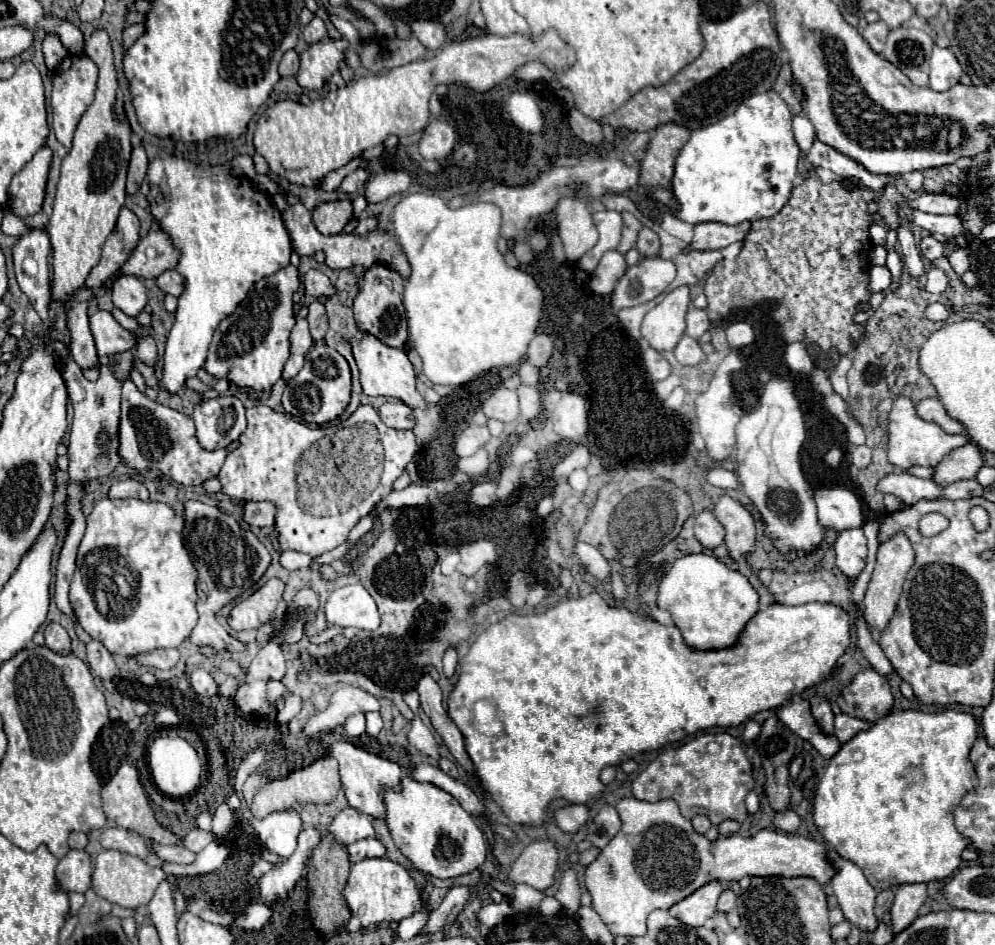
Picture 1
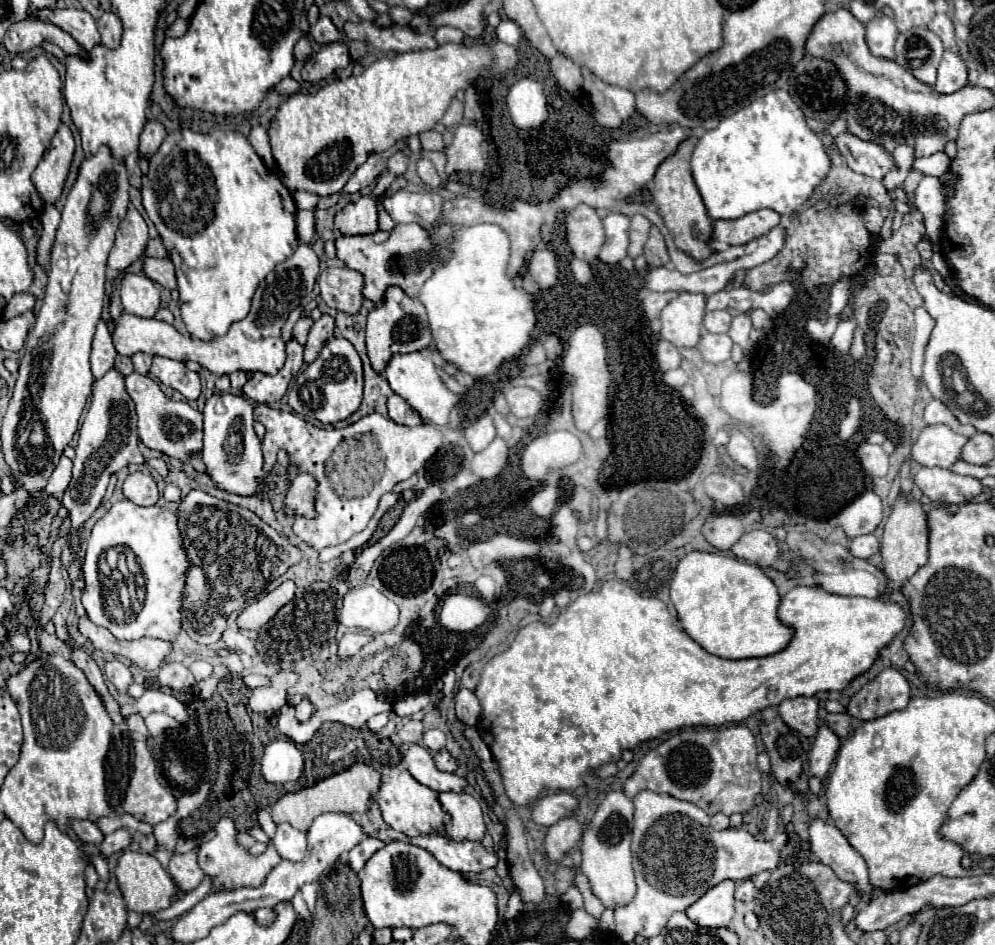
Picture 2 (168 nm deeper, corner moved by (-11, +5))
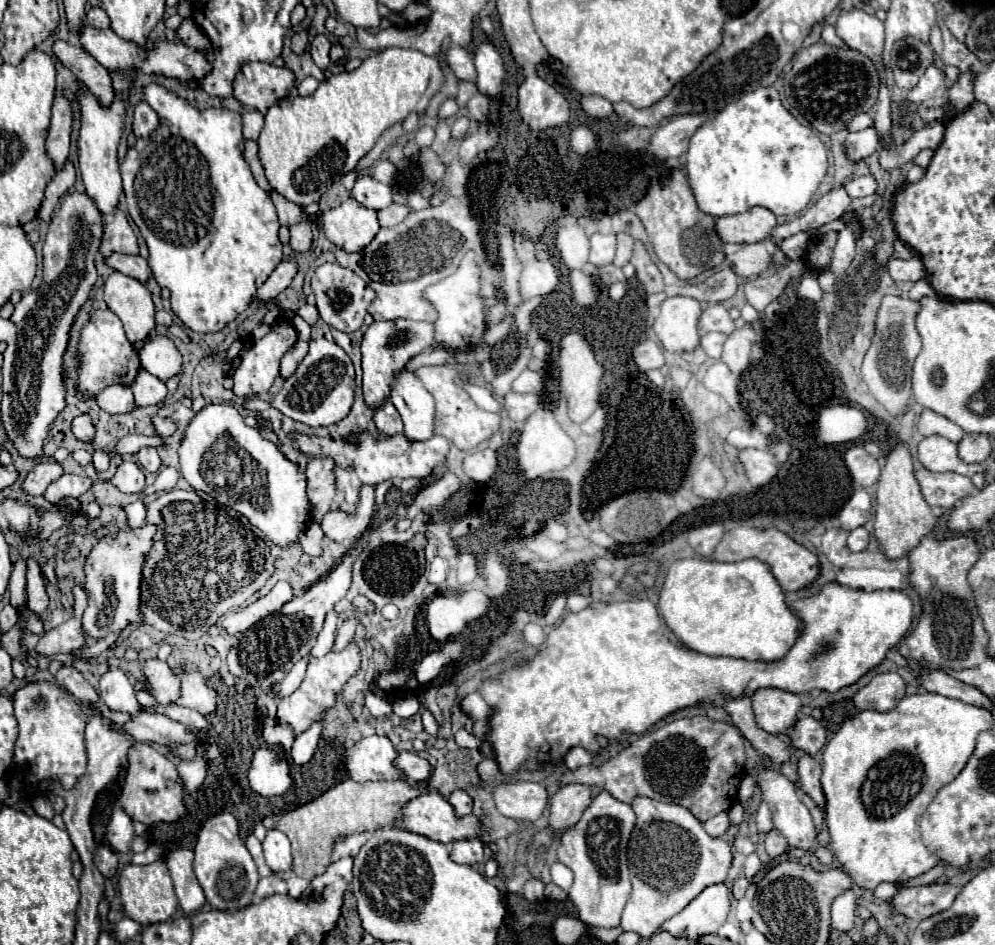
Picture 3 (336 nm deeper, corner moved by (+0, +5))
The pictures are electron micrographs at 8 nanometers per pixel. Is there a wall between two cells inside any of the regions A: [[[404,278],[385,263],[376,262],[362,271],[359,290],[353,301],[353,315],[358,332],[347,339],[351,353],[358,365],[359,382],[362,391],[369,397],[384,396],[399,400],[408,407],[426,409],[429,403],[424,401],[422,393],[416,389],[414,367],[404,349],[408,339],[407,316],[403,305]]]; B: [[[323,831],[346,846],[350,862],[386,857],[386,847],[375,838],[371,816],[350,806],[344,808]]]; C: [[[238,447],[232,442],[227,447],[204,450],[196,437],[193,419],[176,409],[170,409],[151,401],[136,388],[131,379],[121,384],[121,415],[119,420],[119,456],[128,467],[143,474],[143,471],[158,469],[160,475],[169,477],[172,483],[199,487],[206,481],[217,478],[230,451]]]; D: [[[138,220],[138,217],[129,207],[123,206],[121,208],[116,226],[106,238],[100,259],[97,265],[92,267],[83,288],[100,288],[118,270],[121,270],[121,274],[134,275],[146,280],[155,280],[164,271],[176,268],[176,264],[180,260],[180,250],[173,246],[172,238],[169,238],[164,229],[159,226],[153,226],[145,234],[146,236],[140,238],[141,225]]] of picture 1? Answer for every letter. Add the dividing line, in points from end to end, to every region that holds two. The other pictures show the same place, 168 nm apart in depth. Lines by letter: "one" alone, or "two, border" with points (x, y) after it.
A: two, border (358, 331), (367, 331), (385, 344), (399, 347)
B: two, border (374, 838), (359, 838), (346, 846)
C: one
D: two, border (139, 237), (131, 254), (121, 265), (121, 269)

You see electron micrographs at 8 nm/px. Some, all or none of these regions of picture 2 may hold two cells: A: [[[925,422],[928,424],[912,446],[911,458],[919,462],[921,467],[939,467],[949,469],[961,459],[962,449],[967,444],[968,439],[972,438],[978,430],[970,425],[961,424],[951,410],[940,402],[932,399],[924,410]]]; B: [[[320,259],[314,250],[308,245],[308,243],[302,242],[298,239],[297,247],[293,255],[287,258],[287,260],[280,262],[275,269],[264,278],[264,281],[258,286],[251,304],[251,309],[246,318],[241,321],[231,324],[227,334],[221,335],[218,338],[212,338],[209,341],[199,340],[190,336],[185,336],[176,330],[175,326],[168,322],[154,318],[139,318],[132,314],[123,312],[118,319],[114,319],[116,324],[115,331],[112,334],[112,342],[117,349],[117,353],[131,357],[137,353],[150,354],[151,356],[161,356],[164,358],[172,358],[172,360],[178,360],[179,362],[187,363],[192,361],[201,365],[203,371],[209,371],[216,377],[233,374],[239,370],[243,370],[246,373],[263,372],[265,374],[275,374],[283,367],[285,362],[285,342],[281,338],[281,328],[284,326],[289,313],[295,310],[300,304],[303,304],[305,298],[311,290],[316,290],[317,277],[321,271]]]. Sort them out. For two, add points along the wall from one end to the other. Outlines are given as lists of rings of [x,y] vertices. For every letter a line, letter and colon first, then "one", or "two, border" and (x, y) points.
A: two, border (928, 425), (946, 424), (954, 431), (968, 438)
B: one

